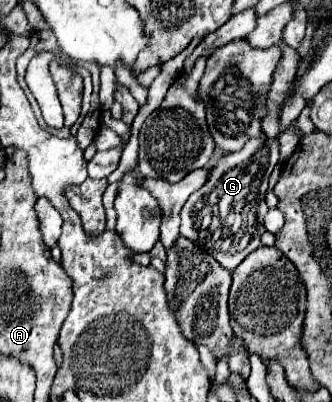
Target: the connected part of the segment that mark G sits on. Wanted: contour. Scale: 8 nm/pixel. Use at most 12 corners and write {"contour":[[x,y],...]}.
{"contour":[[277,140],[227,154],[181,234],[227,270],[261,246]]}

